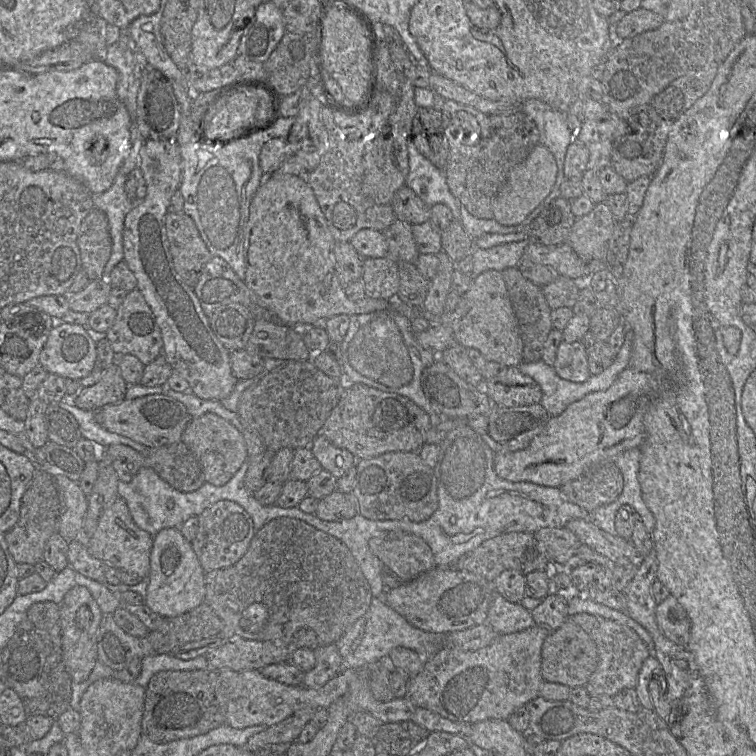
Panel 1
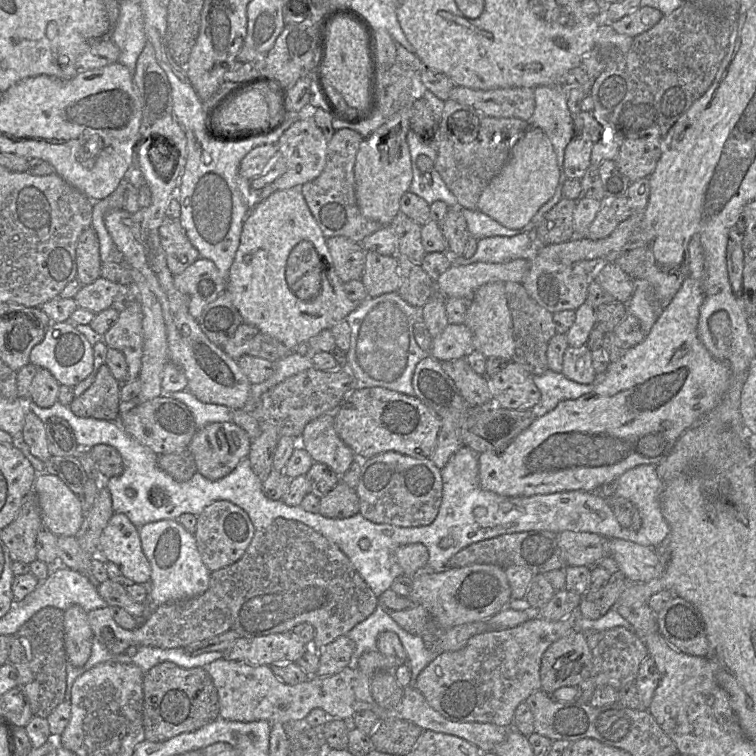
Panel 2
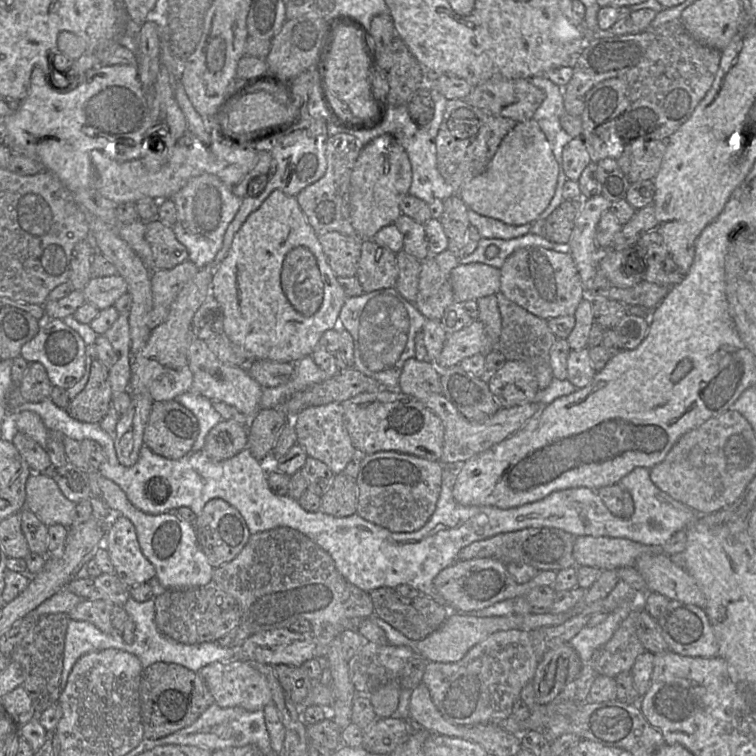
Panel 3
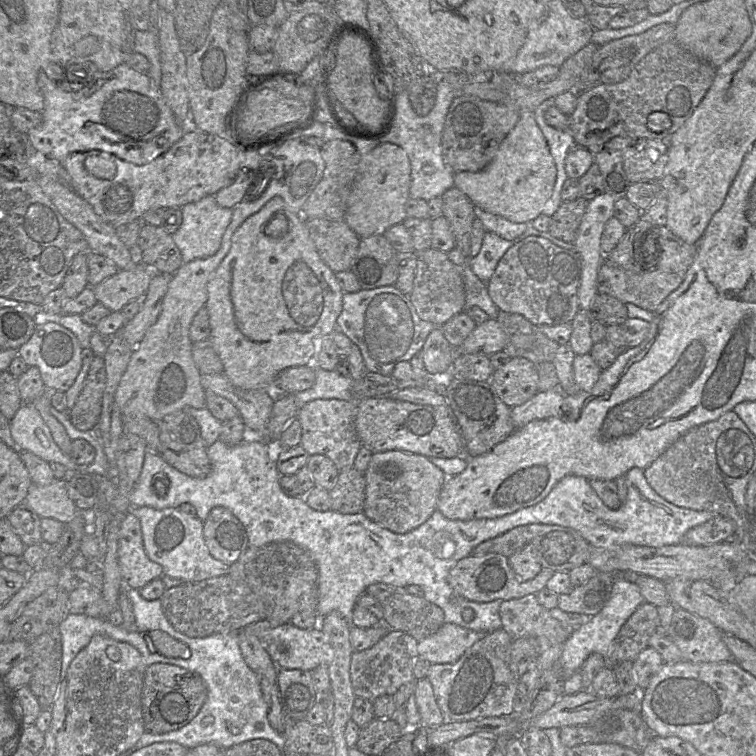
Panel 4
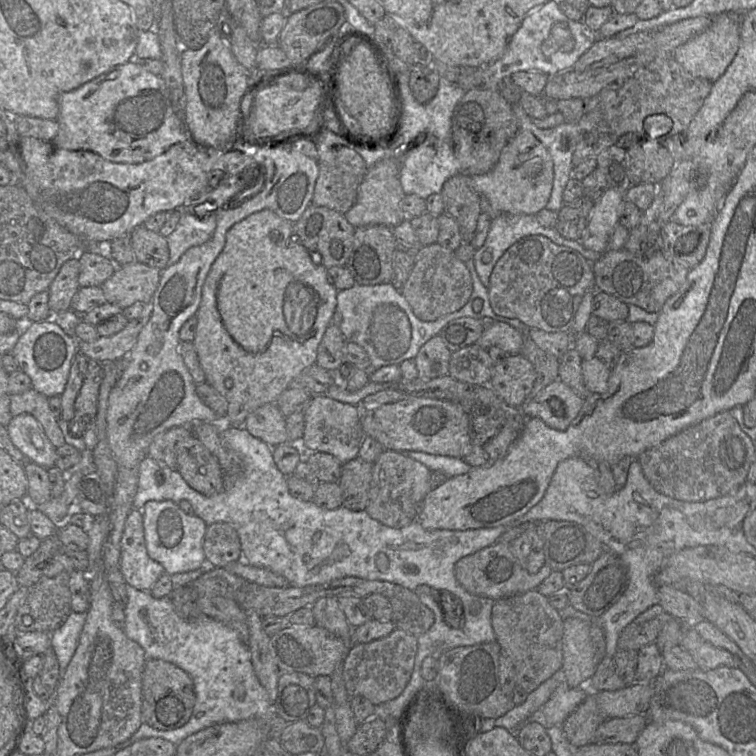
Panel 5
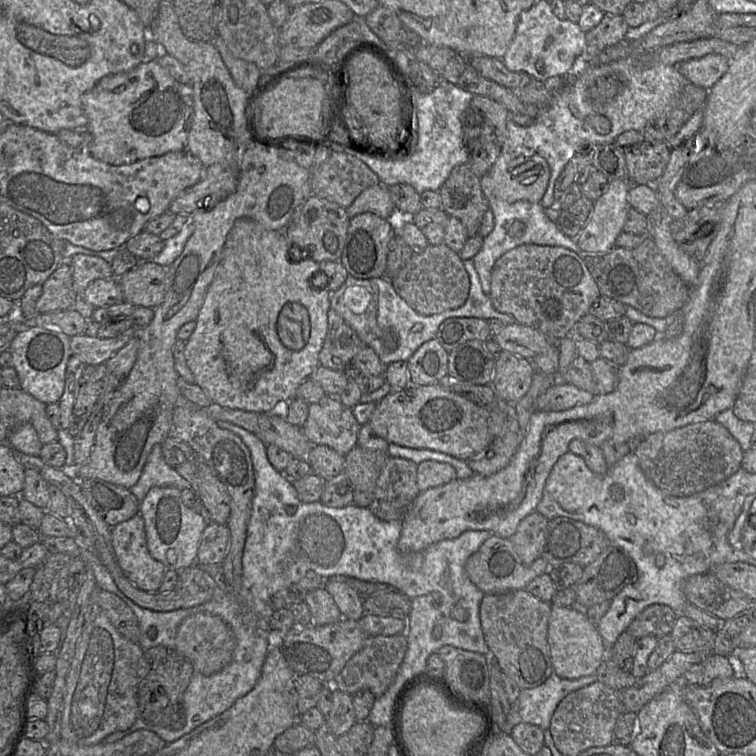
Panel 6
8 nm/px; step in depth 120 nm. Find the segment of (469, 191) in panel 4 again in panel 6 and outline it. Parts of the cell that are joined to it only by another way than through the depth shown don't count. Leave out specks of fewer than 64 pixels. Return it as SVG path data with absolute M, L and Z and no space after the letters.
M516 147L501 151L488 174L497 198L509 203L519 200L540 203L548 186L550 169L547 161L536 152L526 147Z

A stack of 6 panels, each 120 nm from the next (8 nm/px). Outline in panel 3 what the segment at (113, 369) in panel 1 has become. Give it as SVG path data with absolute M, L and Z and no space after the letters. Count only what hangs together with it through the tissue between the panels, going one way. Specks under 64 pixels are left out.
M95 359L86 386L69 401L66 412L80 422L100 423L108 413L111 401L109 369L99 359Z

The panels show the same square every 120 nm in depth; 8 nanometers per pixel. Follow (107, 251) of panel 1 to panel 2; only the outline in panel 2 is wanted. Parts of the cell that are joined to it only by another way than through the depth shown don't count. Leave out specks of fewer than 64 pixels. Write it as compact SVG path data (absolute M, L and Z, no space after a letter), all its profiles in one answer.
M92 227L79 237L76 247L77 279L87 286L101 277L99 239Z

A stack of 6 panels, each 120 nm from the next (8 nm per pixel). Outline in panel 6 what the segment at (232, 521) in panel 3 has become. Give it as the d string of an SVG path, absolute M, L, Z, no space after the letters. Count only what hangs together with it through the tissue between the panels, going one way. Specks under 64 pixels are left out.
M211 522L205 528L198 548L199 565L222 564L230 546L230 530L226 525Z

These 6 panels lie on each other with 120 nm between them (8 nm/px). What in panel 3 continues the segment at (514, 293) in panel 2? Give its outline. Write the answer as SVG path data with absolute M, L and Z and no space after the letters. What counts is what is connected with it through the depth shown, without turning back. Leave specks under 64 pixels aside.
M500 292L496 297L501 315L501 333L497 350L505 356L506 360L523 361L531 368L538 382L538 392L547 388L554 378L550 365L550 349L557 337L550 330L547 320L531 314Z

